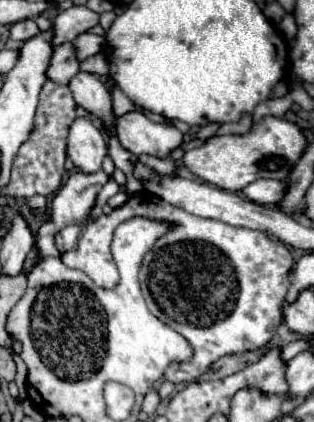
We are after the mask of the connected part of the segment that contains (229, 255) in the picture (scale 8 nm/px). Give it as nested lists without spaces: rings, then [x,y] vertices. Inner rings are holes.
[[[148,190],[130,198],[126,192],[118,192],[108,204],[120,208],[88,224],[76,250],[60,254],[60,260],[68,268],[86,272],[96,286],[114,288],[119,273],[112,260],[110,242],[118,224],[134,216],[172,224],[172,230],[160,236],[154,248],[146,254],[146,304],[160,322],[182,334],[196,354],[188,362],[168,366],[168,380],[184,384],[194,382],[218,358],[258,350],[268,344],[276,328],[282,324],[282,300],[288,292],[290,270],[294,266],[292,254],[282,242],[270,240],[262,230],[236,228],[220,220],[188,214],[154,194],[148,194]],[[178,370],[184,370],[186,374],[178,374]]]

